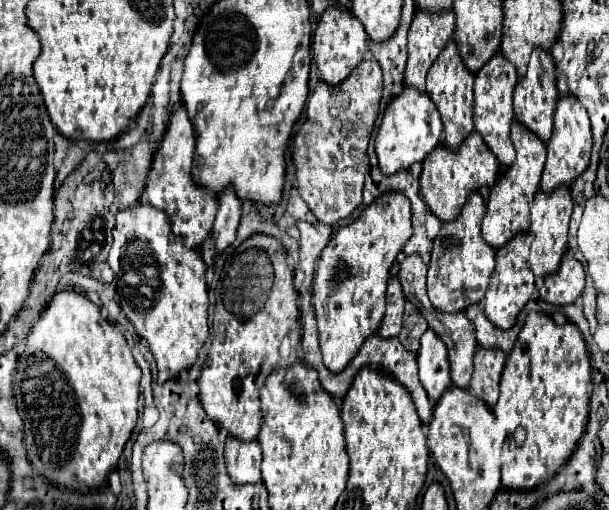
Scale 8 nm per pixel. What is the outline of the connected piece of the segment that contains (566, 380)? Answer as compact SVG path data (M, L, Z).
M529 312L505 360L499 402L491 409L507 438L516 428L525 430L523 442L505 442L503 446L503 488L527 490L557 474L585 432L591 386L591 362L579 328L571 322L555 324L551 316L541 312Z

